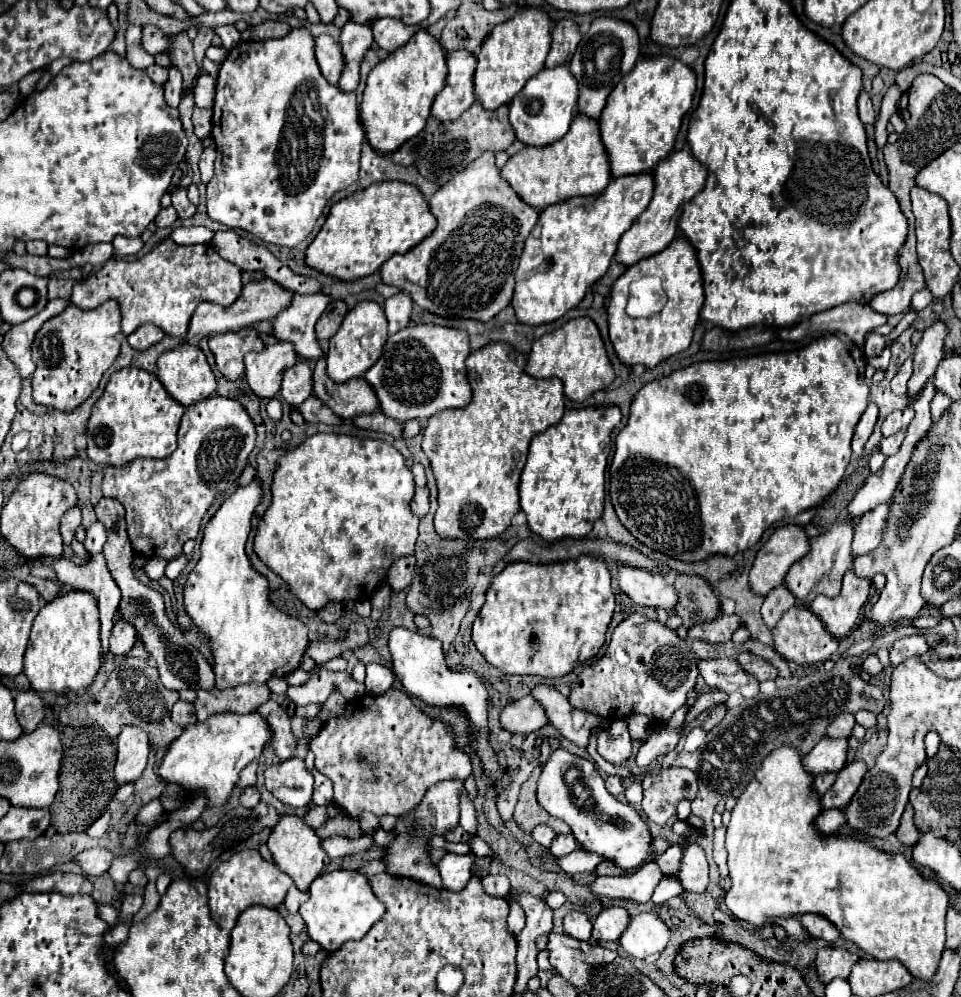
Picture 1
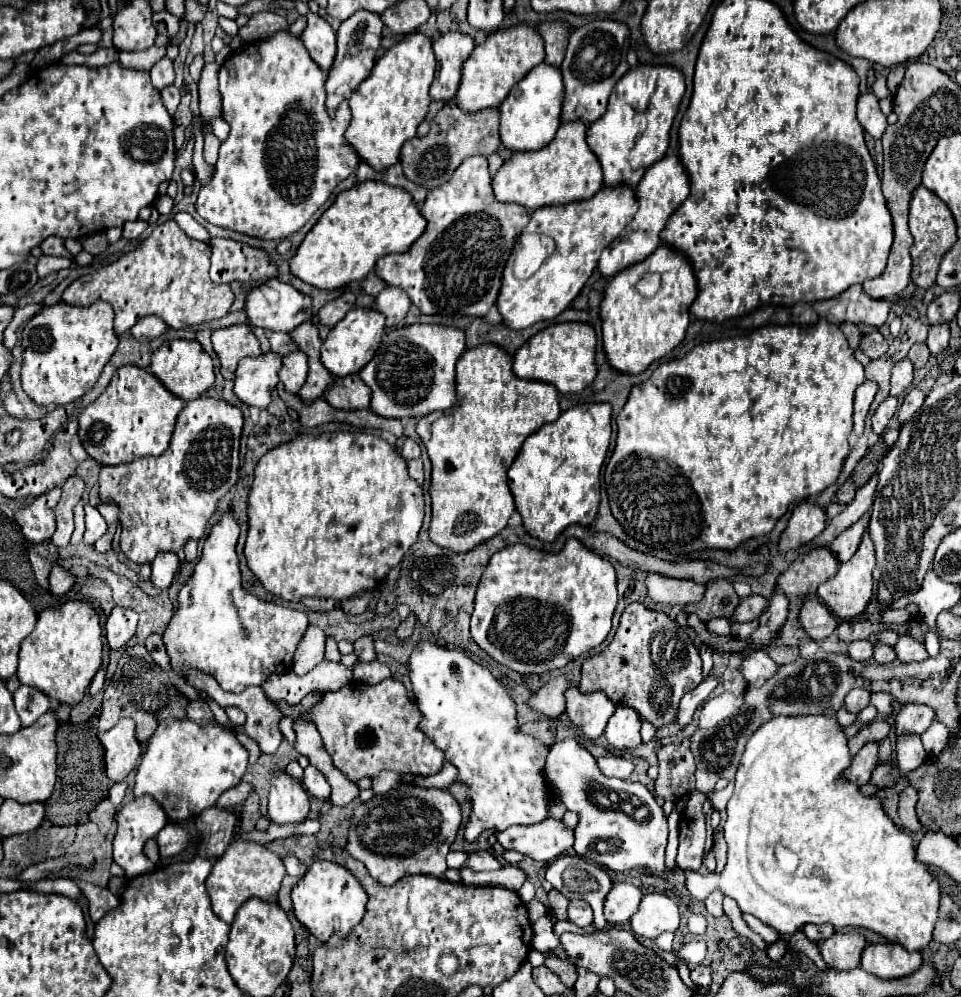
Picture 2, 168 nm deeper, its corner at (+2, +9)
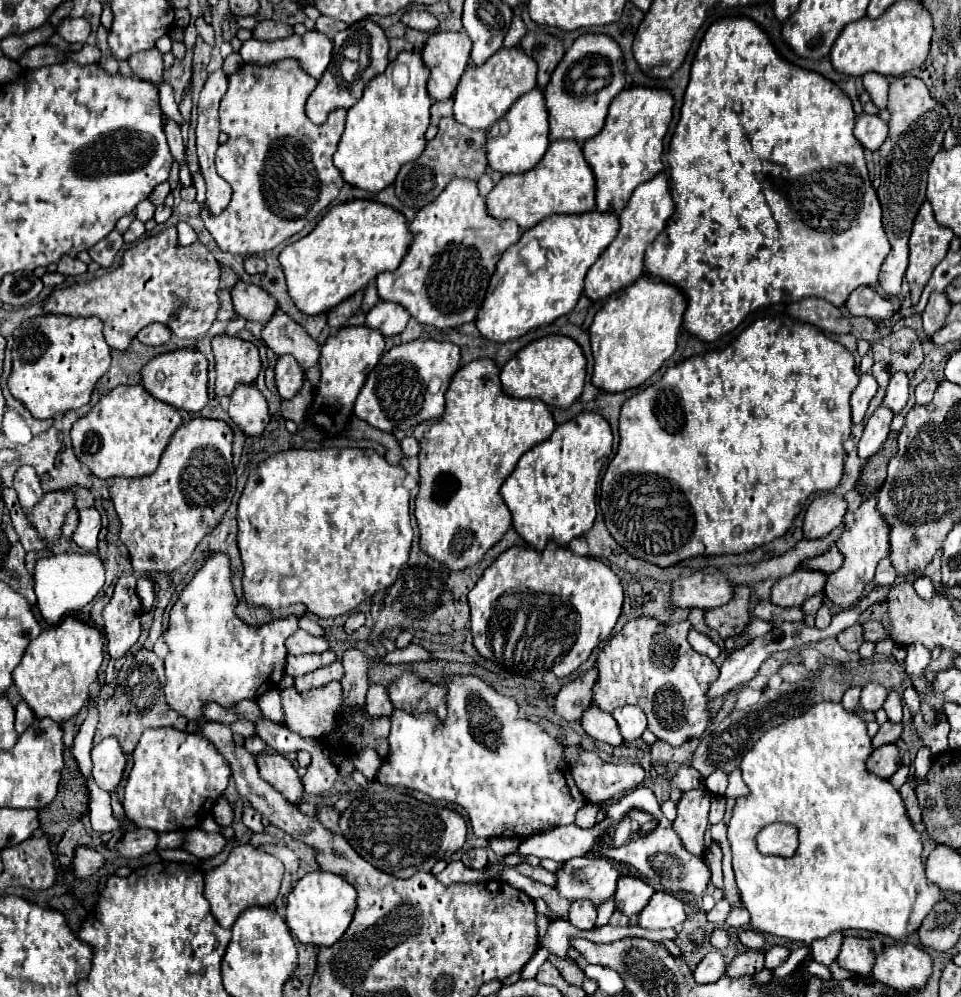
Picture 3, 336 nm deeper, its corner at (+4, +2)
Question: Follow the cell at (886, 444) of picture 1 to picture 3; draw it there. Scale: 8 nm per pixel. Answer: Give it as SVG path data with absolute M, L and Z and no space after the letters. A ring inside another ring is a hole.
M922 381L918 387L916 387L916 403L928 403L928 401L932 401L932 395L934 395L934 391L936 391L936 387L938 387L938 381Z

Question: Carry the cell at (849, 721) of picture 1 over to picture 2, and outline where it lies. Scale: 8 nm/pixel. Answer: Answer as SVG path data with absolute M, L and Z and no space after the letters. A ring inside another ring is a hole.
M864 688L862 690L852 690L844 700L844 708L852 714L858 714L860 710L864 710L868 706L868 696L870 696L870 692L864 690Z

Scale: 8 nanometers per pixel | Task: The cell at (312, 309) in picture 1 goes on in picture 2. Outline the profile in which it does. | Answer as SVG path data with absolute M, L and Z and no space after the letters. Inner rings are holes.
M274 278L250 292L250 296L246 298L246 312L248 312L252 326L260 326L260 328L272 330L272 332L290 334L302 322L312 320L312 298L298 292L292 284L286 284L286 282L280 282Z

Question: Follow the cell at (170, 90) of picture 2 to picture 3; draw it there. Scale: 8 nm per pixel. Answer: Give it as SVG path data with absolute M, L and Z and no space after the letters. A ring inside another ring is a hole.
M168 121L166 127L166 139L168 139L168 145L170 145L170 153L172 157L186 157L184 153L184 141L182 141L182 135L180 135L180 125Z

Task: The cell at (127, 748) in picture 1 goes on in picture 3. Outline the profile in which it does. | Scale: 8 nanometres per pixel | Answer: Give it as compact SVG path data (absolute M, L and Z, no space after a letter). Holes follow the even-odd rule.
M116 737L102 739L98 745L92 747L92 763L94 763L92 775L94 775L96 785L112 793L122 781L124 767L126 767L126 757Z

